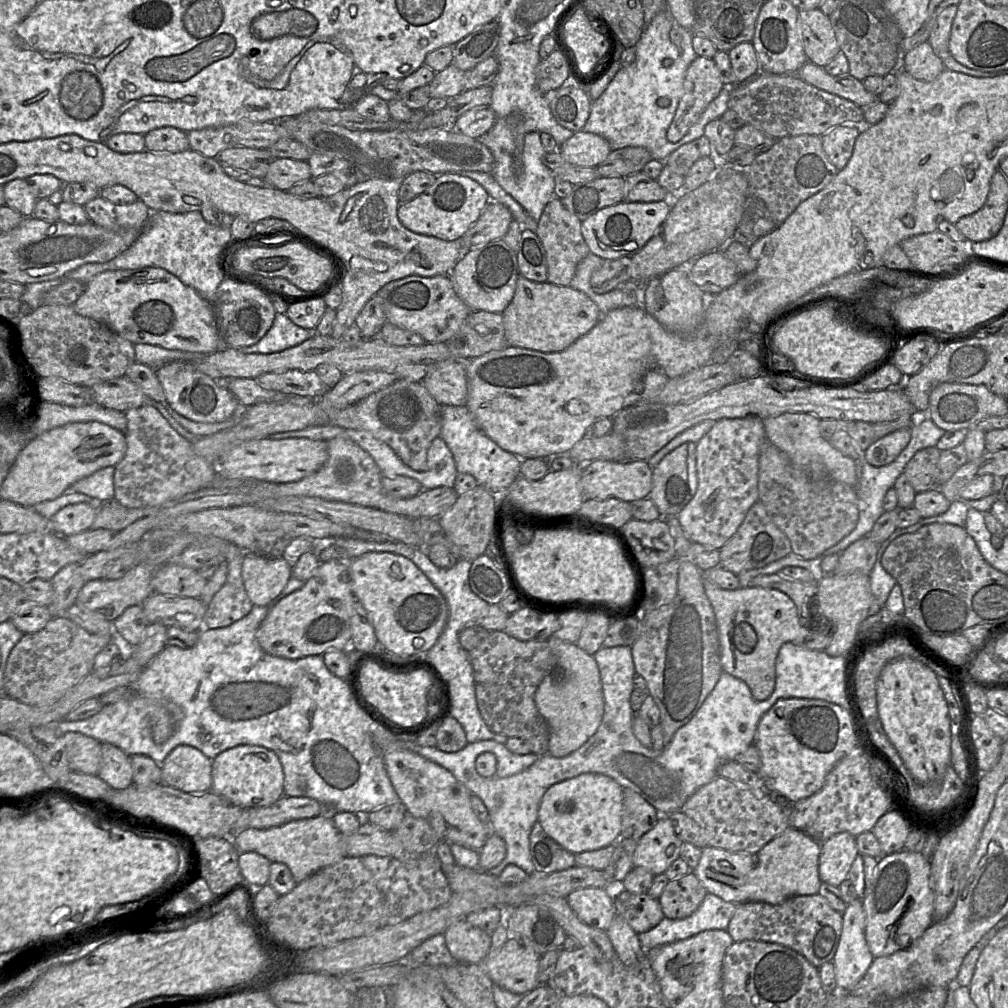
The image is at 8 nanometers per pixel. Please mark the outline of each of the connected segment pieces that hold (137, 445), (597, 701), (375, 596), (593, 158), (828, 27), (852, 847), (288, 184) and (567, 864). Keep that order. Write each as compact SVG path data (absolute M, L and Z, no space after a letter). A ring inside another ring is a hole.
M153 404L129 409L125 415L127 451L115 466L116 501L130 508L157 506L212 486L216 480L216 465L199 456L192 443L182 437Z
M556 637L547 640L558 663L556 674L546 676L539 684L534 701L548 724L548 754L565 757L578 750L598 729L604 713L604 697L599 668L593 655Z
M390 552L365 553L348 566L353 594L367 611L381 648L398 656L428 652L446 625L448 606L424 573L408 558Z
M585 131L574 132L558 151L566 162L582 167L597 167L612 151L603 137Z
M819 8L799 11L802 45L808 61L824 67L839 53L830 18Z
M840 832L820 845L818 873L824 883L839 887L847 878L852 863L858 855L856 837Z
M276 158L269 165L264 182L282 191L288 191L297 183L311 179L307 161Z
M538 821L530 833L530 854L537 872L553 873L575 866L575 854L550 838Z

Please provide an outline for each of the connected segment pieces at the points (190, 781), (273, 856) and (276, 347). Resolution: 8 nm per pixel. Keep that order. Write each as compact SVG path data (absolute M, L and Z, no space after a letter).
M189 745L175 747L161 764L161 782L189 794L203 794L212 788L212 760Z
M318 815L267 829L246 829L230 838L240 853L257 852L271 862L285 864L298 884L318 870L350 857L344 854L342 835L331 815Z
M276 313L273 324L256 344L239 348L244 354L271 354L297 346L313 336L313 331L294 324L286 314Z

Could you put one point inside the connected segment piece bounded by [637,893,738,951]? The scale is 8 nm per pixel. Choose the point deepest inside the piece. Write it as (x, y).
(713, 913)

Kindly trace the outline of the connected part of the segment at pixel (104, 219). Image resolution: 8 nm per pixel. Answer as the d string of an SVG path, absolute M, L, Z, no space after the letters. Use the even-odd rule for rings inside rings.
M99 195L83 207L91 222L119 234L126 247L138 239L151 214L140 199L130 204L114 204Z

